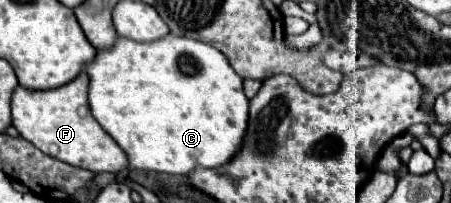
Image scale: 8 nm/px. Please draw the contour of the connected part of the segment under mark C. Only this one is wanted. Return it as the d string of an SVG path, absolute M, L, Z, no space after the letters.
M169 34L163 40L157 40L155 44L139 44L139 42L133 42L127 38L117 38L115 46L109 50L99 50L95 60L85 70L91 78L91 82L89 82L91 114L101 124L101 128L127 152L131 168L187 176L195 168L221 168L221 166L229 164L241 152L241 146L243 146L243 140L247 134L247 126L249 126L249 98L243 92L243 78L235 74L235 70L227 62L227 58L223 54L219 54L213 46L207 46L207 44L193 40L193 38L179 38L175 34Z

